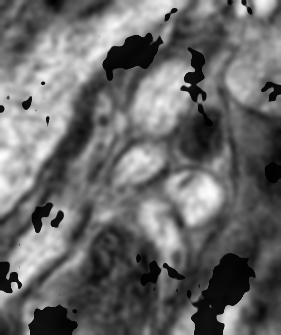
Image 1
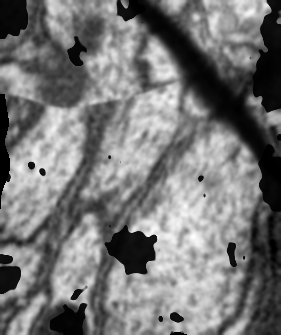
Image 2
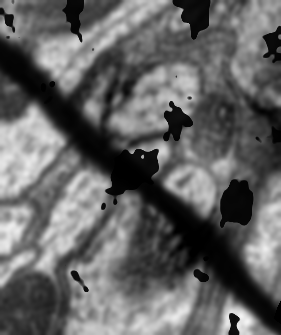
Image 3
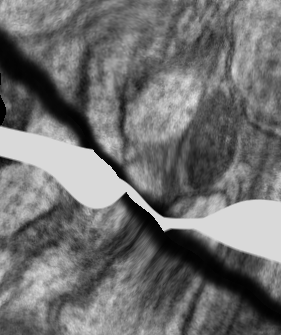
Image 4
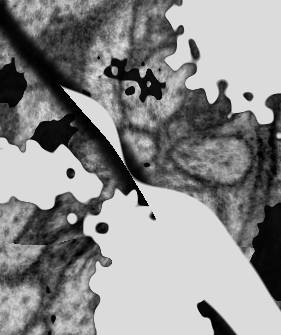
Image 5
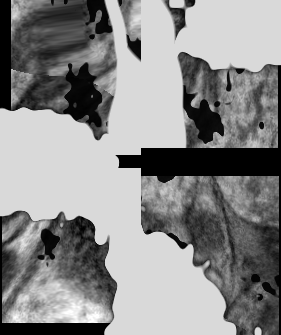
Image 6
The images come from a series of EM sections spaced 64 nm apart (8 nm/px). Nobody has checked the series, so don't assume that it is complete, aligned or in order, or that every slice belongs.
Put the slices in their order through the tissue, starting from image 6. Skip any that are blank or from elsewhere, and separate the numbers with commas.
6, 1, 3, 4, 5, 2

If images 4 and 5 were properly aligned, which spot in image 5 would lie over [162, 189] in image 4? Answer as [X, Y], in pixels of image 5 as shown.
[159, 137]

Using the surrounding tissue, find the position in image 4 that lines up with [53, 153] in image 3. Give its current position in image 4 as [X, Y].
[48, 204]

